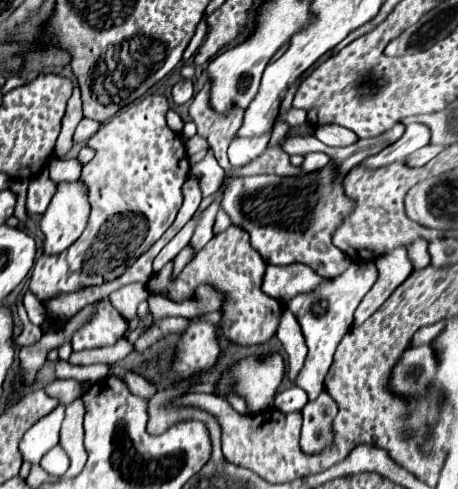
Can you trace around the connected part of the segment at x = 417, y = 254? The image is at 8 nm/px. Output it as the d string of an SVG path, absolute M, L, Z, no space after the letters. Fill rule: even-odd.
M416 241L414 245L408 245L408 257L410 257L414 269L424 269L430 263L426 247L428 247L426 241Z

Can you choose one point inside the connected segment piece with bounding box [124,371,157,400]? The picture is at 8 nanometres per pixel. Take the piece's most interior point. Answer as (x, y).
(137, 384)

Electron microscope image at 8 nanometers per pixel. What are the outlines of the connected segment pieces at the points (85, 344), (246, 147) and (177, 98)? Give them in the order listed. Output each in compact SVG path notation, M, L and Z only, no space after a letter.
M104 299L98 307L98 313L72 337L72 349L94 349L94 347L106 347L114 345L118 339L124 337L128 329L128 321L110 305L108 299Z
M268 135L254 137L254 139L234 139L228 147L228 159L234 169L240 169L260 157L264 153L264 141L268 141Z
M190 79L178 81L178 83L172 87L172 97L174 97L174 103L176 103L176 105L188 103L188 101L194 97L194 83L192 83Z

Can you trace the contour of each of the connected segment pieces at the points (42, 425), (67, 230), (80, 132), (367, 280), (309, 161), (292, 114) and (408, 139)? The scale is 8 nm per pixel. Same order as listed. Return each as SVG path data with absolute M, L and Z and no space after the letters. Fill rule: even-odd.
M58 405L52 413L42 417L20 441L19 450L24 455L24 461L38 463L46 451L58 445L60 427L64 421L64 405Z
M80 179L58 183L58 193L52 197L40 229L46 235L44 253L60 253L68 249L84 231L90 203L86 199L86 185Z
M82 119L80 121L80 125L76 127L76 133L74 133L74 141L78 143L78 141L88 141L98 129L100 129L100 125L102 123L98 123L98 121L94 121L94 119Z
M372 261L370 263L352 263L346 269L346 273L326 281L324 285L316 287L310 293L296 295L292 301L288 301L288 309L296 315L300 327L302 327L302 333L306 337L306 345L308 345L308 357L306 357L302 371L296 375L296 385L308 393L310 401L314 401L320 395L320 391L324 389L324 377L332 365L336 347L338 347L340 339L350 331L352 321L354 321L354 311L356 311L360 299L374 285L374 281L376 281L376 267Z
M316 151L316 153L306 153L306 155L304 155L302 169L304 169L306 173L318 171L318 169L322 169L322 167L328 163L328 159L330 159L330 157L326 157L326 153L320 153L320 151Z
M292 107L286 115L284 115L284 119L290 123L290 127L296 127L296 125L302 125L302 123L306 123L306 111L302 111L302 109L296 109L296 107Z
M418 123L408 125L408 127L404 129L402 137L400 137L396 143L388 145L388 149L382 149L382 151L376 153L376 155L366 157L362 163L358 163L358 167L368 167L368 169L372 167L372 169L376 169L376 167L390 165L390 163L394 163L394 161L402 161L402 159L408 157L410 153L414 153L414 151L418 151L420 147L428 145L428 141L430 141L430 131L426 129L426 125L418 125Z

